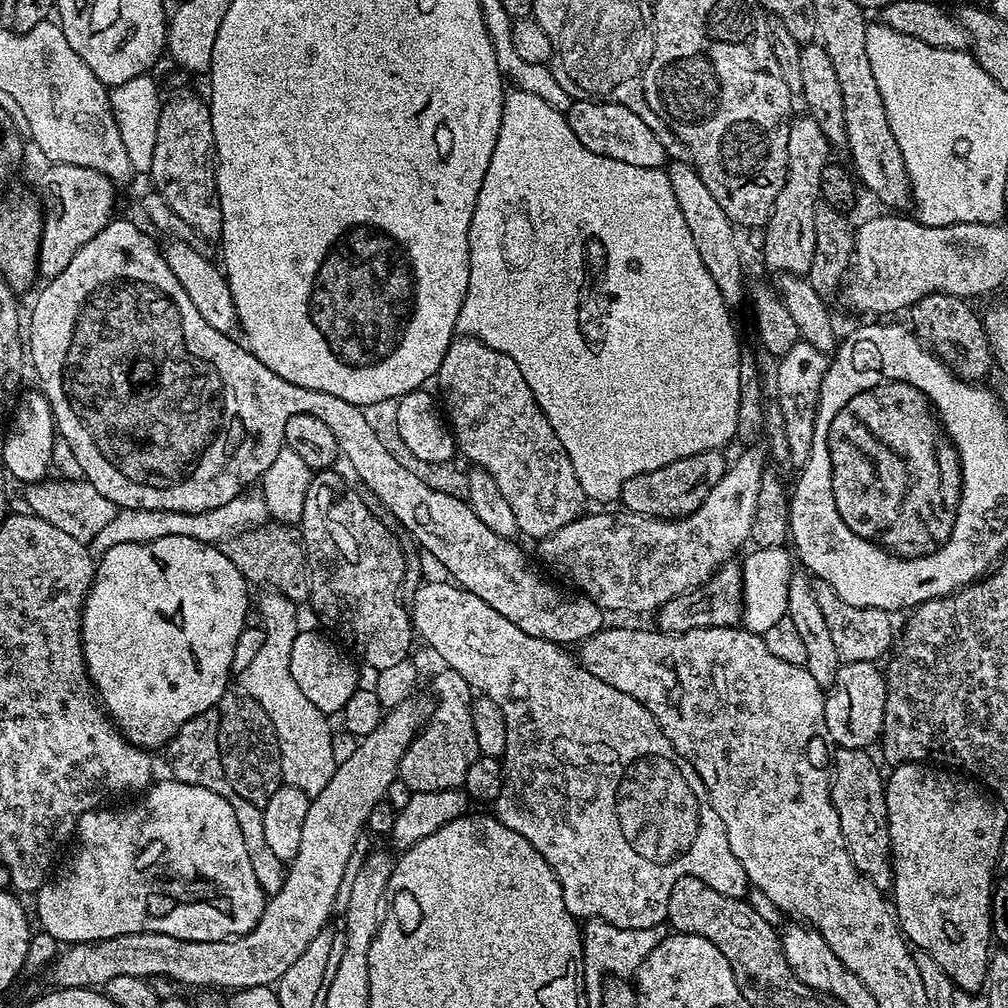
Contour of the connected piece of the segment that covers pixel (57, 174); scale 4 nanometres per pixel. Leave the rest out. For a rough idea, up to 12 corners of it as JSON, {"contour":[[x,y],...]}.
{"contour":[[49,163],[38,272],[49,281],[112,223],[118,188]]}

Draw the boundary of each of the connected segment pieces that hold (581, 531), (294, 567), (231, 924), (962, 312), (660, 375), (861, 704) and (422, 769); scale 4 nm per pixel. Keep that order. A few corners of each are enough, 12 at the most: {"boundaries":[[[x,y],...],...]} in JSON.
{"boundaries":[[[766,452],[688,516],[592,512],[540,556],[605,613],[655,613],[749,543]],[[268,522],[227,537],[249,585],[309,599],[295,527]],[[171,778],[78,818],[34,893],[61,945],[246,934],[228,797]],[[935,292],[910,327],[956,377],[980,382],[994,361],[981,313]],[[505,95],[456,331],[589,501],[735,437],[730,307],[660,170]],[[841,663],[824,697],[829,741],[871,749],[884,731],[879,663]],[[447,666],[400,760],[409,793],[463,789],[474,689]]]}

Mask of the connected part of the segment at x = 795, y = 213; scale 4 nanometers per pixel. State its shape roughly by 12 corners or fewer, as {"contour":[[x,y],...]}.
{"contour":[[797,115],[786,182],[764,227],[775,274],[805,275],[832,147]]}

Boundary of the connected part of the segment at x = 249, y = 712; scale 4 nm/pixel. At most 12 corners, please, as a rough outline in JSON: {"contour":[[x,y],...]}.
{"contour":[[225,692],[218,750],[226,782],[263,806],[282,786],[266,710]]}

